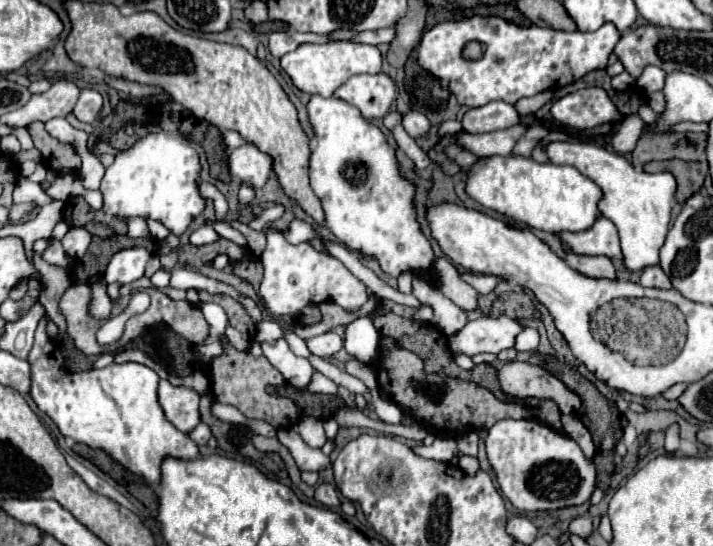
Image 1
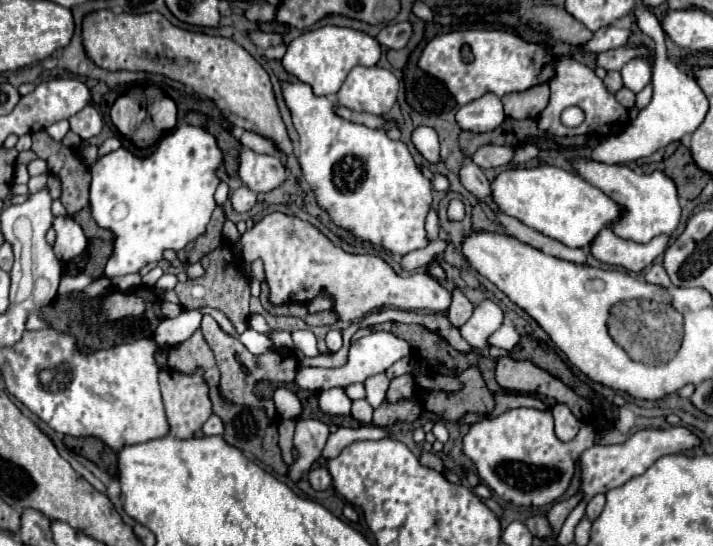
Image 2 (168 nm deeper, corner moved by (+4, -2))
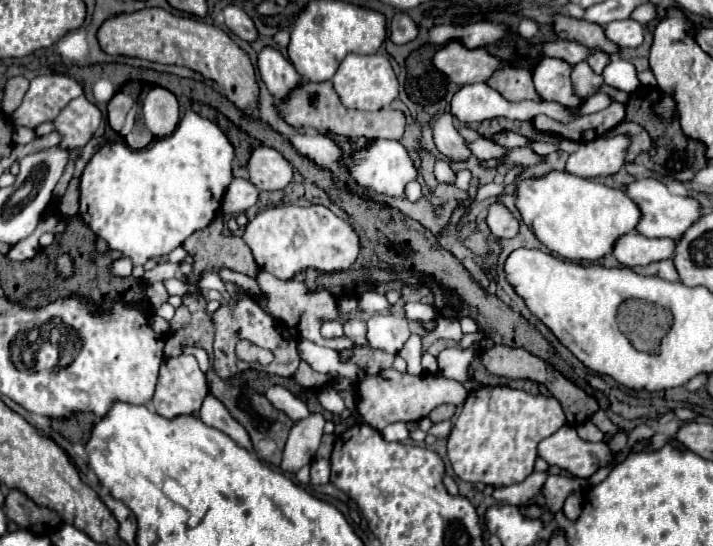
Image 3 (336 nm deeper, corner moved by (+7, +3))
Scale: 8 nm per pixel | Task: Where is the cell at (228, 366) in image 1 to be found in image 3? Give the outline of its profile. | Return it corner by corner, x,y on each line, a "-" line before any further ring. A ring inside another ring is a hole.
239,290
239,298
235,300
235,306
231,306
229,302
223,302
221,308
213,314
213,322
215,322
215,342
213,342
213,368
215,372
221,376
221,378
229,378
241,370
247,370
247,368
261,368
263,372
267,374
295,374
301,358
299,358
299,352
297,352
297,338
293,338
285,328
281,330
281,324
269,316
259,304
257,300
253,300
253,296
247,296
243,290
-
241,338
247,338
251,340
253,344
261,346
261,348
269,348
273,350
275,354
275,360
271,364
267,364
265,368
257,362
243,362
237,358
235,354
235,344
241,340

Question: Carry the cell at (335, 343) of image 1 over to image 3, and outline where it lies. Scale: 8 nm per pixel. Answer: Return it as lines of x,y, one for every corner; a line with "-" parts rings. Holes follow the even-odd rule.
331,320
331,322
325,322
321,326
321,336
323,338
339,338
343,336
343,324
339,320

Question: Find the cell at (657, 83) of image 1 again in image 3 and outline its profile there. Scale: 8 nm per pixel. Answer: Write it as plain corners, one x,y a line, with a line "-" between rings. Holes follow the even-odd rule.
621,56
611,58
611,62
603,68
603,78
605,78
605,84
609,84
617,90
623,90
627,94
641,88
641,82
637,80
635,66
629,64
627,60
623,60

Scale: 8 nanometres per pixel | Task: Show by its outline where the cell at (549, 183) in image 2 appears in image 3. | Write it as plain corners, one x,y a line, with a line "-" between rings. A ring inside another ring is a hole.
549,172
537,180
521,180
517,188
517,208
523,222
535,232
545,248
573,262
595,262
611,256
617,240
635,232
641,220
639,206
625,190
565,172

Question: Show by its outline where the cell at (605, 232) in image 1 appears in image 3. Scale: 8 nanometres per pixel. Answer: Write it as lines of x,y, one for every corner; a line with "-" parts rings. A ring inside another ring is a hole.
637,232
619,238
613,256
627,268
647,266
659,260
673,260
675,256
675,240
669,238
645,238

